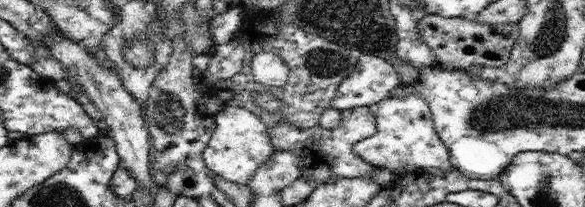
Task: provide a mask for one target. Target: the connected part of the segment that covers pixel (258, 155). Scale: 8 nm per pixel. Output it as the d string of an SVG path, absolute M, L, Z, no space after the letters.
M227 105L224 110L214 115L214 131L202 154L205 164L216 175L225 177L225 180L247 184L257 168L265 164L275 152L269 141L265 123L249 110L232 105Z

